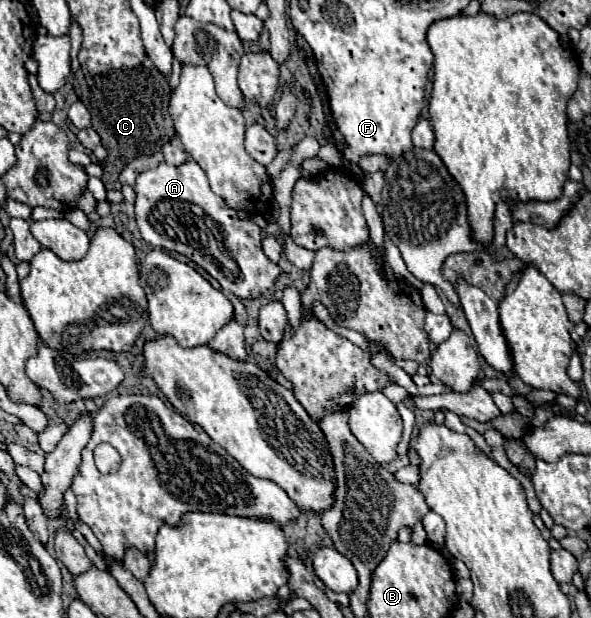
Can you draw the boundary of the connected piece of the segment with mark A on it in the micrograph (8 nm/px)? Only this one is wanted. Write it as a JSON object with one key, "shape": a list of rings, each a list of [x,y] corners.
{"shape":[[[185,161],[179,167],[161,163],[157,169],[141,173],[133,189],[137,193],[135,215],[143,241],[157,249],[177,251],[185,255],[187,259],[203,267],[213,279],[217,279],[221,289],[231,291],[241,299],[257,299],[273,285],[273,281],[281,273],[279,265],[271,263],[261,249],[261,229],[253,221],[241,221],[235,209],[231,209],[219,195],[211,191],[205,171],[195,161]]]}

